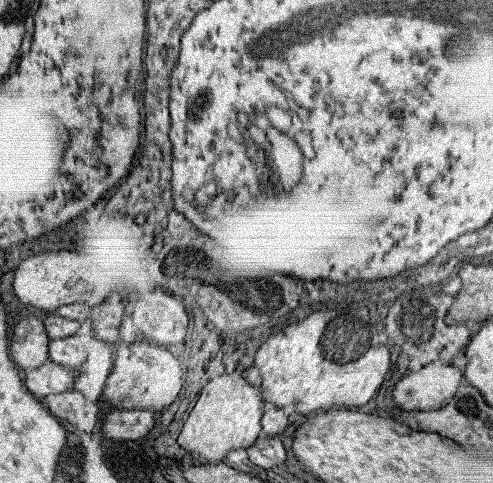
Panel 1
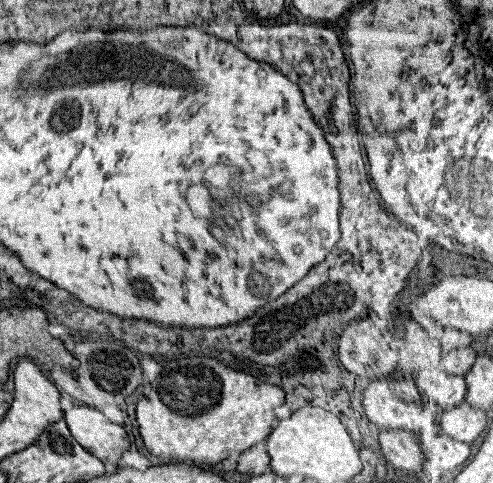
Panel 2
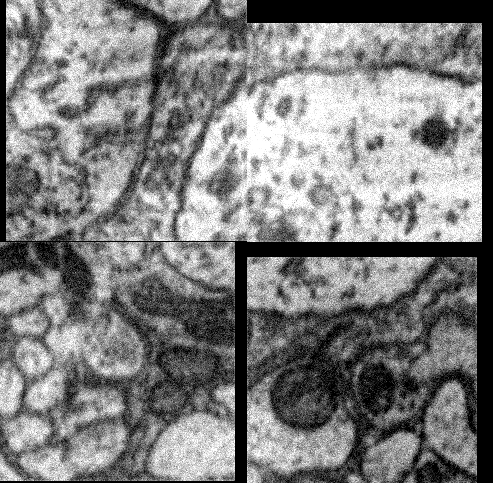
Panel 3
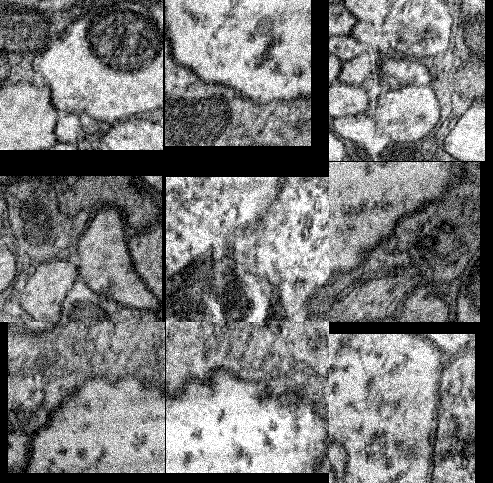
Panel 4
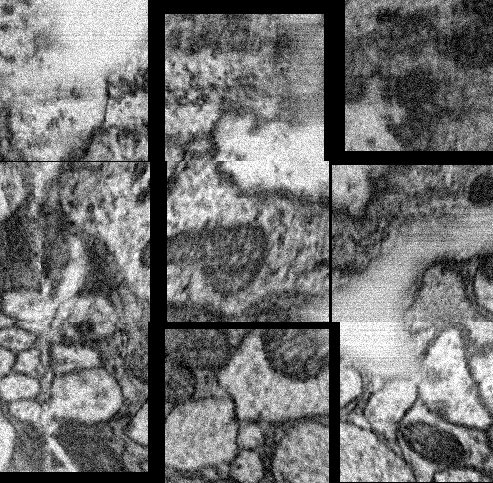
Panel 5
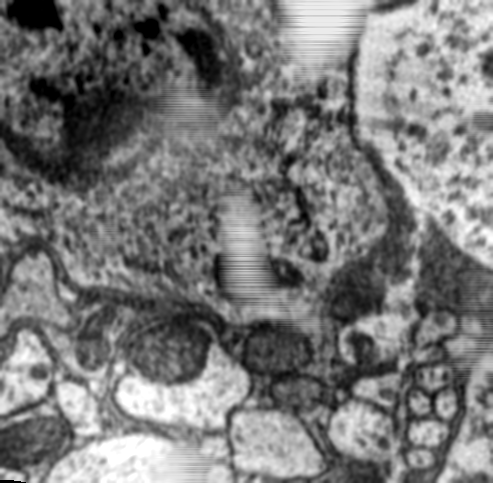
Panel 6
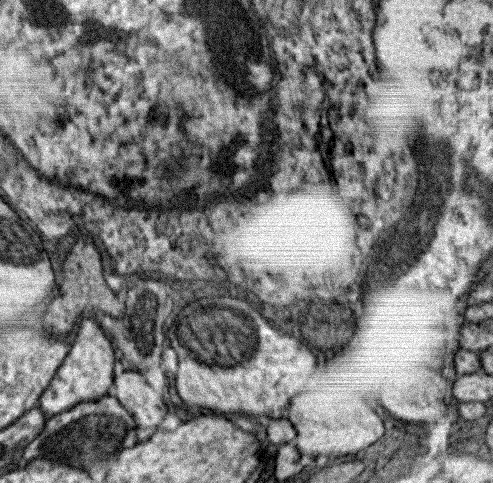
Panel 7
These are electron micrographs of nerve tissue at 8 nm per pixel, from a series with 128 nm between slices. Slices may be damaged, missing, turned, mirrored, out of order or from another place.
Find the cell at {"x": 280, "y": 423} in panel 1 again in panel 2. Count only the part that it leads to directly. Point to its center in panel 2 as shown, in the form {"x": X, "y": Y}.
{"x": 251, "y": 462}

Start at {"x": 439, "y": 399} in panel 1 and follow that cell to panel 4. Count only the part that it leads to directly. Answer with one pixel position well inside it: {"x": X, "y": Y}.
{"x": 42, "y": 297}

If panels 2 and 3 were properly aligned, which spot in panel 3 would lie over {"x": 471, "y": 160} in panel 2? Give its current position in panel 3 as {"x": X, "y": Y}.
{"x": 21, "y": 165}

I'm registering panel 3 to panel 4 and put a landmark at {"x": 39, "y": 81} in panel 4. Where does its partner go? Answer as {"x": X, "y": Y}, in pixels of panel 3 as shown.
{"x": 224, "y": 412}

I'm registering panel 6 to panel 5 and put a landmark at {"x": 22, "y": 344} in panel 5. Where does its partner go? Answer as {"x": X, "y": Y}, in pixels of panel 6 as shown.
{"x": 426, "y": 381}

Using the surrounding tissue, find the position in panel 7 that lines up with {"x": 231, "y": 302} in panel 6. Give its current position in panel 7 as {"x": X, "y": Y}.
{"x": 285, "y": 284}

